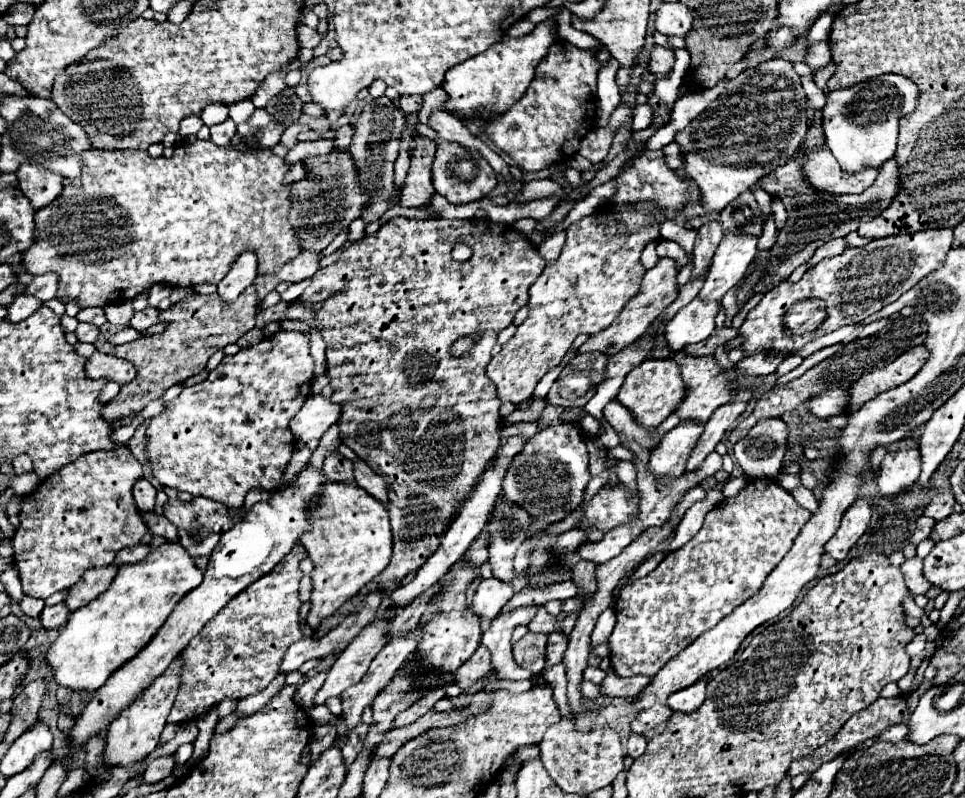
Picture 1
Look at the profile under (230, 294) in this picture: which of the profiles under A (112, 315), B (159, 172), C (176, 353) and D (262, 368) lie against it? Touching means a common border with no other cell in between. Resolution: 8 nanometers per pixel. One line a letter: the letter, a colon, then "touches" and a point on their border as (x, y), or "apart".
A: apart
B: touches (236, 257)
C: touches (236, 299)
D: apart

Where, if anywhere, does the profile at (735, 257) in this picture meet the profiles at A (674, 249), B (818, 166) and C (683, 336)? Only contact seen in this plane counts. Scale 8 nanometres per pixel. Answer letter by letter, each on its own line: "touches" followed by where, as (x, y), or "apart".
A: apart
B: apart
C: touches (708, 299)

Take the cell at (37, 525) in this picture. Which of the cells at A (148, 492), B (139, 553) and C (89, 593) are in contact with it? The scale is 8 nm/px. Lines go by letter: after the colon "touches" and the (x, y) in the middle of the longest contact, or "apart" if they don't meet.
A: touches (133, 496)
B: touches (124, 548)
C: touches (86, 571)

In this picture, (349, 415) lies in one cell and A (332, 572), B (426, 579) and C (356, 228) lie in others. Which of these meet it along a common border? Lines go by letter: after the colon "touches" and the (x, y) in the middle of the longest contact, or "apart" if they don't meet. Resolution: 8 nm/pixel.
A: touches (392, 541)
B: touches (437, 546)
C: touches (358, 239)

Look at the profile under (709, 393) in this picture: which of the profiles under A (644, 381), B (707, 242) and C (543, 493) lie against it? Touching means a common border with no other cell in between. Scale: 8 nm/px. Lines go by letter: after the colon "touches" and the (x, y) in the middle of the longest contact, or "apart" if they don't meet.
A: touches (684, 382)
B: apart
C: apart

